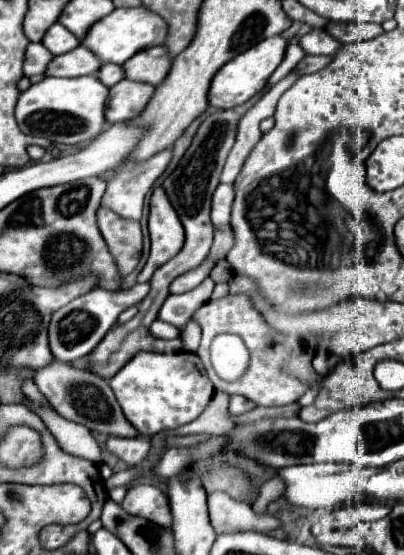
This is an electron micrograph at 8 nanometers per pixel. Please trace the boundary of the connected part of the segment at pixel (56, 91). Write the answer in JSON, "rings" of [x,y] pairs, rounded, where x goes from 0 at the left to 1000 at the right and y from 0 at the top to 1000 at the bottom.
{"rings":[[[238,137],[183,141],[124,141],[79,151],[64,166],[50,169],[40,191],[40,220],[59,241],[104,245],[134,259],[198,259],[233,252],[262,227],[262,180],[267,155],[248,151]]]}

